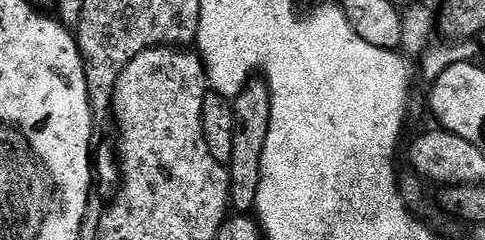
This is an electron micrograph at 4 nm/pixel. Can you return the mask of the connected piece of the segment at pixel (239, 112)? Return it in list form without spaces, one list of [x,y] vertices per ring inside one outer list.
[[[253,77],[244,91],[234,99],[234,156],[228,161],[228,179],[230,180],[231,209],[236,212],[248,212],[255,207],[258,196],[258,184],[262,176],[262,152],[266,152],[266,136],[270,136],[270,108],[272,97],[268,84],[263,77]]]

